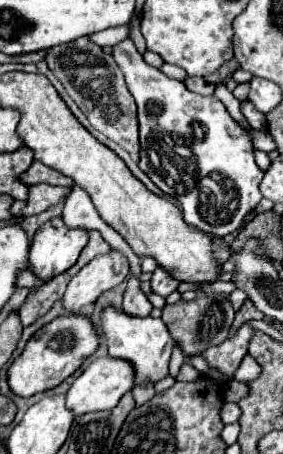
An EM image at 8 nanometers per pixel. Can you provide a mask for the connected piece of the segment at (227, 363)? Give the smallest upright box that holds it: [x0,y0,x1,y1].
[202,325,254,377]

